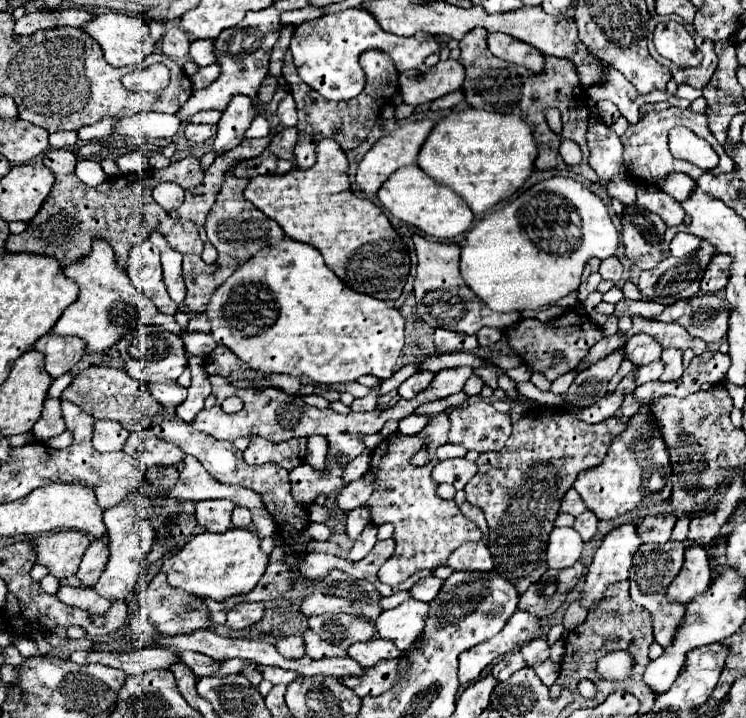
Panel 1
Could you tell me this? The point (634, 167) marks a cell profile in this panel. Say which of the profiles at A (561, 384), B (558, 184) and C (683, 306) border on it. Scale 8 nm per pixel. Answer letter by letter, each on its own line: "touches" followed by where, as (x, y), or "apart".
A: apart
B: apart
C: apart

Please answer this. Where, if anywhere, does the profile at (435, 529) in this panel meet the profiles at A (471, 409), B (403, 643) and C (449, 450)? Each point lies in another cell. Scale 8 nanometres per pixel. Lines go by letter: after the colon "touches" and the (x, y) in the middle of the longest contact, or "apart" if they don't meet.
A: touches (449, 426)
B: apart
C: touches (436, 449)

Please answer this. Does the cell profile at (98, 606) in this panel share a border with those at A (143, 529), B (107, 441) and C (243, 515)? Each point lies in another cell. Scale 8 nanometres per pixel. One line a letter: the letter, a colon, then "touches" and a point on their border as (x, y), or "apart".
A: touches (101, 596)
B: apart
C: apart

